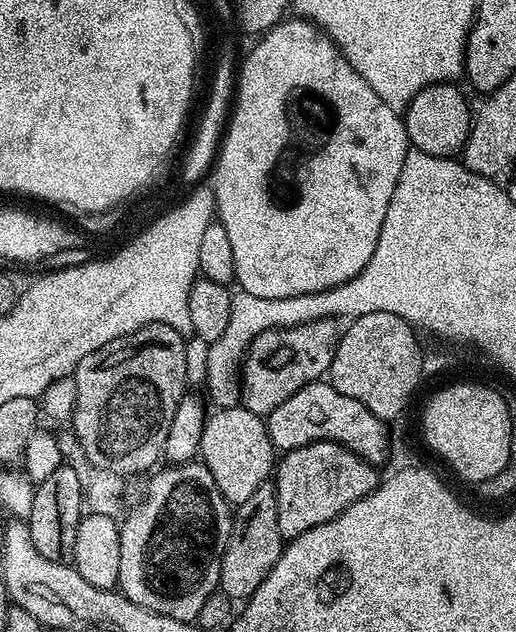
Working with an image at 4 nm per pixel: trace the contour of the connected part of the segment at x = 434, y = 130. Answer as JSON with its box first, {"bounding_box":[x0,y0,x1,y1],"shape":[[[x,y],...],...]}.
{"bounding_box":[402,82,473,159],"shape":[[[455,82],[435,83],[415,95],[402,112],[408,142],[422,153],[451,159],[463,152],[468,134],[472,131],[473,112],[468,112],[468,103]]]}

